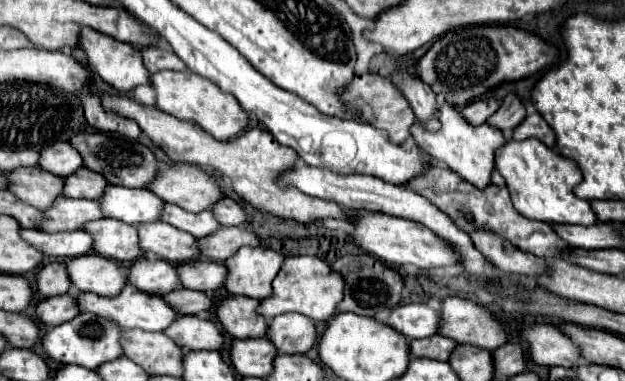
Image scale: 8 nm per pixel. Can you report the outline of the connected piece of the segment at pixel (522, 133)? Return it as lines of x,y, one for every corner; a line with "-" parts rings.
533,113
533,115
525,117
523,123
519,127
515,127
515,131
513,131
513,139
527,139
527,137
539,139
551,149
555,147
555,133
539,113

